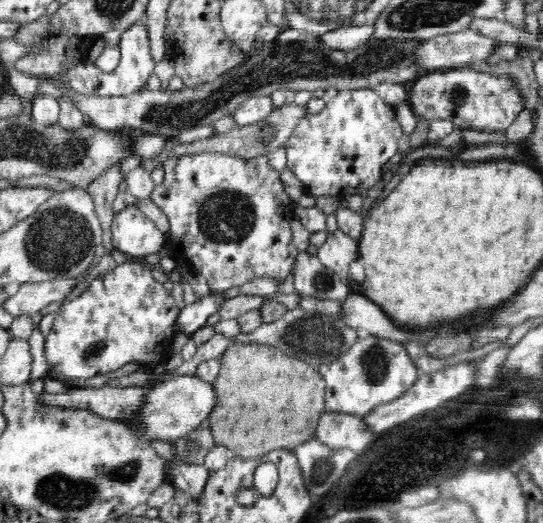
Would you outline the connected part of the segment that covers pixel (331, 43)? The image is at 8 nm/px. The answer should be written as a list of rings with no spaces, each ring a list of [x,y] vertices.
[[[348,25],[341,29],[334,29],[318,37],[319,42],[323,42],[324,47],[329,49],[352,50],[361,44],[373,39],[375,25]]]

